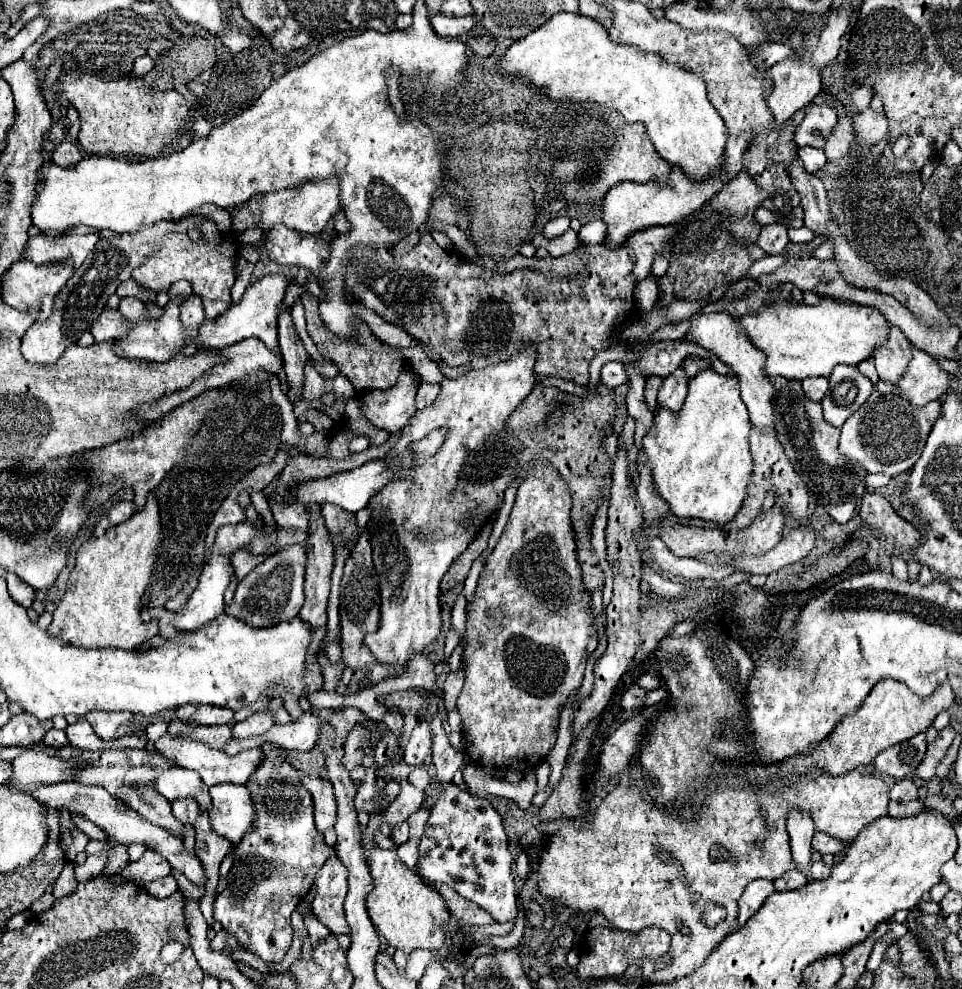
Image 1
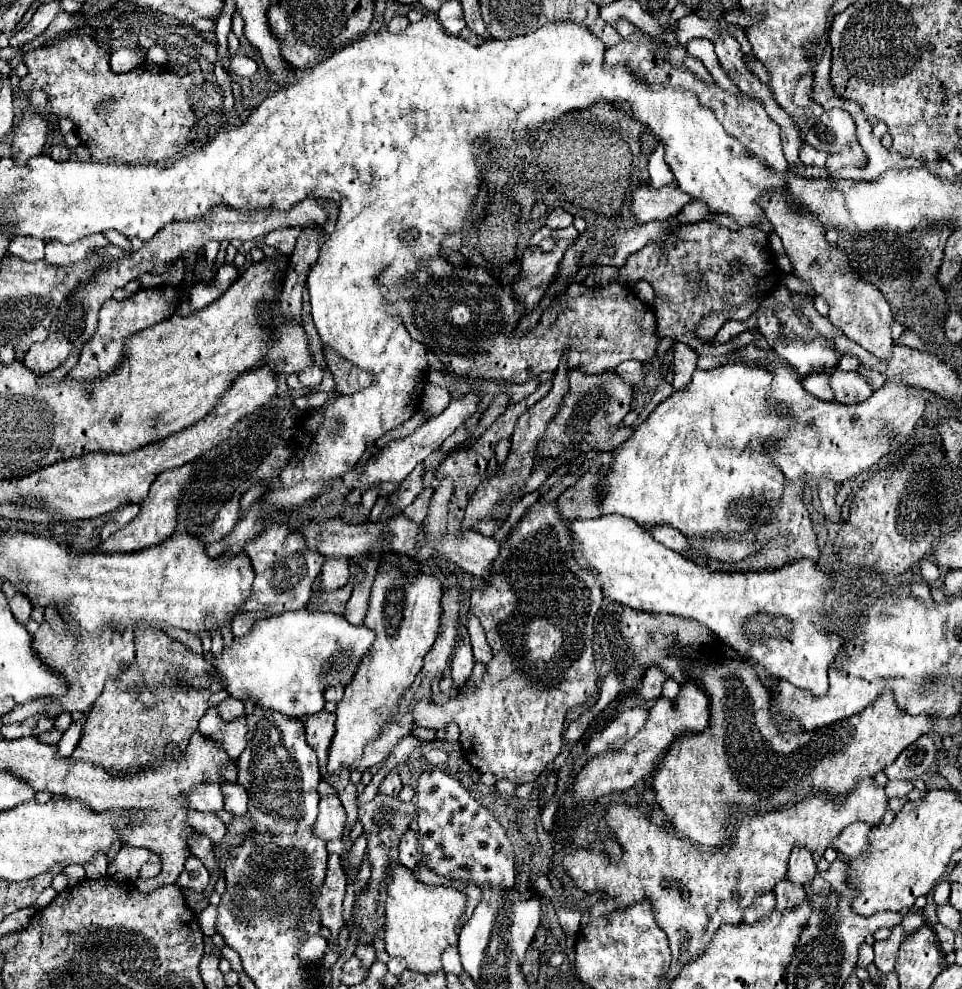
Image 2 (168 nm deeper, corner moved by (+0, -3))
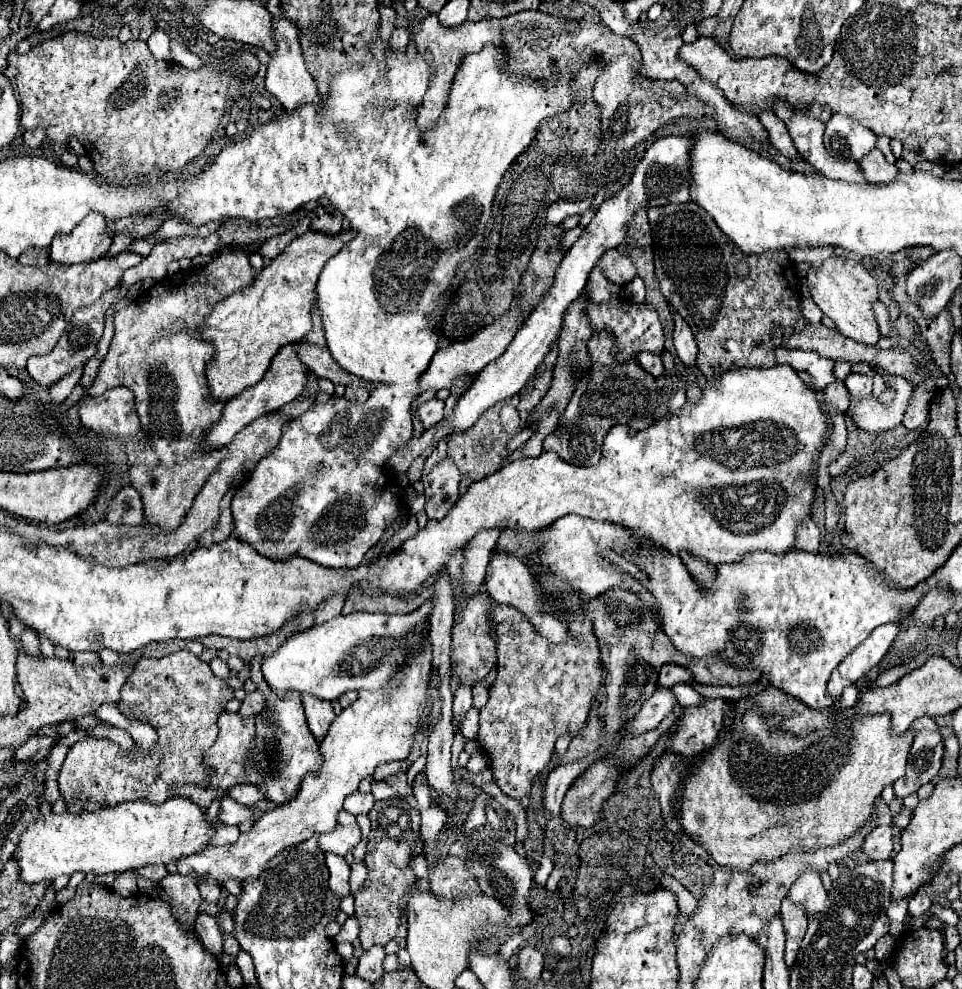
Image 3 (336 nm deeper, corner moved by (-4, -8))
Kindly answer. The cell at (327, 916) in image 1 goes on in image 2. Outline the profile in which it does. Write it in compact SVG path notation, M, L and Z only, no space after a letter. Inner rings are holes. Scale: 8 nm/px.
M330 855L328 857L328 873L326 881L320 887L320 897L316 901L318 911L322 913L322 925L332 931L328 940L329 947L334 947L338 938L338 933L344 925L344 895L346 895L346 873L340 863L340 855Z

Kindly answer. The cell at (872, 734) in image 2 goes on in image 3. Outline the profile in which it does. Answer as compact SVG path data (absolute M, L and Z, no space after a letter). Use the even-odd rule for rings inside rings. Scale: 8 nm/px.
M748 710L740 720L734 720L730 746L728 740L718 742L692 766L682 784L680 824L696 844L702 844L702 848L708 850L716 864L742 872L756 862L772 862L796 848L804 848L806 852L822 848L822 838L830 838L830 844L842 844L872 816L874 802L882 794L884 786L894 784L904 776L912 740L912 730L902 736L890 732L888 714L864 716L854 720L850 726L838 724L814 730L806 736L792 736L778 730L776 738L774 730L764 722L764 716L758 710Z

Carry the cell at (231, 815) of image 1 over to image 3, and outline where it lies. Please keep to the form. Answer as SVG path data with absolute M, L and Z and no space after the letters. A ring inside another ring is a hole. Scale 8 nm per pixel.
M236 784L236 786L232 786L228 790L228 796L234 798L236 802L244 804L244 806L254 806L256 800L264 798L262 790L258 786L254 786L254 784Z

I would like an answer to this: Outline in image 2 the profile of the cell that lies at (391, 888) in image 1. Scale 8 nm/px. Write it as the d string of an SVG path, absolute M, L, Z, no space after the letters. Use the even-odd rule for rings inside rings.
M400 863L390 865L390 881L386 885L386 927L384 943L390 957L402 957L408 969L418 973L442 971L440 953L458 941L456 927L464 913L466 897L454 887L426 885L416 881L414 873Z

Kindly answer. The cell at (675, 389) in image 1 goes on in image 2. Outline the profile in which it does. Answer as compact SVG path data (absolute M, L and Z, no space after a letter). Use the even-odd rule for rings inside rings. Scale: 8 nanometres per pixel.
M674 343L674 377L672 377L672 387L676 391L682 391L688 387L692 373L696 369L696 353L684 345L684 343Z

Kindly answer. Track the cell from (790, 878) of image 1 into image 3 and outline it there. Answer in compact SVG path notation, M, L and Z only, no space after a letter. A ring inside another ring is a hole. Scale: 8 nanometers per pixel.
M786 898L782 902L782 922L784 922L784 932L786 932L786 950L784 950L784 960L788 970L792 970L800 942L804 938L808 920L806 920L806 912L802 912L802 908L798 908L798 904L790 904L790 900Z

